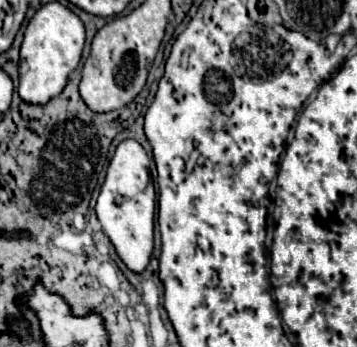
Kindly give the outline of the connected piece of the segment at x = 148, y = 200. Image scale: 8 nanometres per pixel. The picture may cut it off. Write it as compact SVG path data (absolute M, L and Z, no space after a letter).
M134 139L122 141L116 147L116 153L108 165L106 181L96 201L96 215L102 225L102 231L112 241L116 255L122 259L122 263L134 273L142 273L148 267L154 249L156 189L152 185L148 165L150 159L138 141Z

